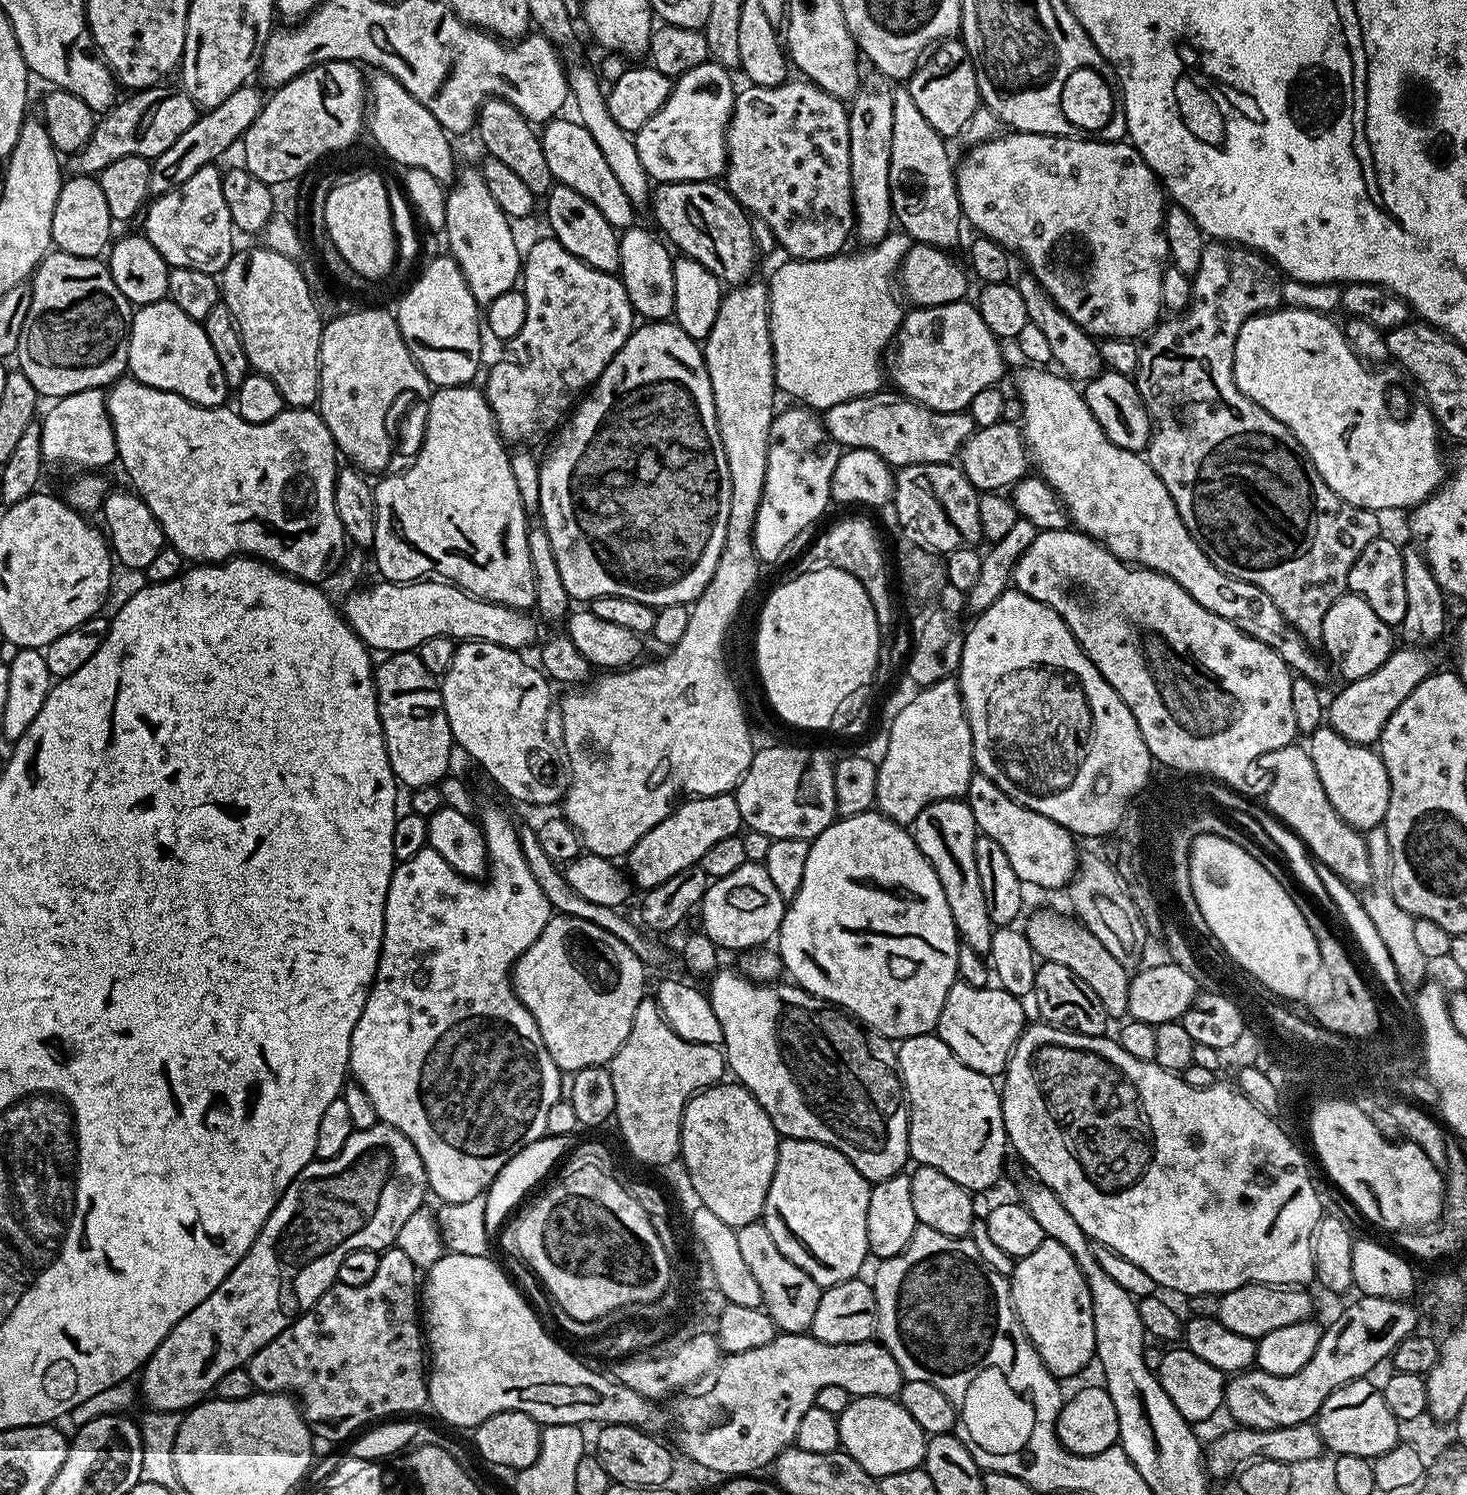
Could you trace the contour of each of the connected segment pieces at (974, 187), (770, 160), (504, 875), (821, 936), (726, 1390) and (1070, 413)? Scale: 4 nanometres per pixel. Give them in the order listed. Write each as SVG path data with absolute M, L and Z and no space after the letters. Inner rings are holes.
M1009 131L1008 136L1004 135L997 134L991 140L983 140L980 144L971 145L967 149L968 153L965 154L964 161L961 164L959 161L956 168L956 189L963 219L967 223L969 220L977 228L975 231L979 235L989 236L1019 259L1021 256L1028 263L1027 271L1036 277L1036 283L1048 291L1052 301L1089 336L1140 338L1151 333L1162 316L1162 278L1164 269L1169 263L1168 243L1164 233L1166 193L1160 181L1153 176L1142 154L1138 154L1138 150L1133 148L1131 143L1115 140L1075 140L1069 136L1013 131Z
M792 78L769 88L741 87L728 123L726 187L745 212L757 221L760 219L772 231L773 238L788 251L791 259L825 260L841 255L856 222L850 176L850 126L845 101L826 94L826 90L803 78Z
M488 808L484 813L479 813L478 825L480 831L484 833L490 861L483 882L459 876L450 866L450 862L442 858L442 854L429 847L414 854L414 858L399 861L392 871L390 890L386 894L384 937L380 947L380 961L376 967L376 978L372 981L371 990L368 991L362 1018L358 1018L358 1026L354 1026L348 1055L351 1079L360 1084L362 1090L366 1090L370 1102L374 1102L377 1121L389 1124L391 1128L397 1128L402 1134L406 1134L406 1138L410 1138L414 1150L418 1150L418 1158L422 1158L431 1195L436 1195L440 1199L438 1201L444 1204L468 1202L475 1195L487 1190L510 1158L514 1158L528 1143L545 1135L546 1114L550 1114L550 1106L554 1106L554 1102L561 1100L559 1094L561 1071L550 1058L542 1042L538 1022L534 1022L530 1010L526 1010L526 1006L522 1006L522 1002L516 997L510 979L516 960L523 952L530 950L530 946L534 946L538 934L542 934L546 922L554 915L554 911L526 864L526 858L519 844L517 827L512 824L507 814L500 808Z
M879 810L854 814L833 820L822 834L808 845L806 854L806 870L802 873L802 886L798 886L798 894L787 901L782 918L782 926L778 933L778 955L783 964L783 971L804 991L837 1008L843 1008L865 1028L879 1036L887 1036L893 1042L909 1040L915 1036L927 1036L935 1033L936 1023L942 1014L942 1006L946 1002L946 994L950 994L950 986L957 983L958 952L961 941L956 934L954 918L950 914L950 906L946 906L946 894L942 894L942 882L938 882L938 874L934 874L934 866L926 862L926 858L918 850L911 831L907 827L896 824L886 818Z
M798 1332L777 1334L773 1340L766 1342L766 1346L725 1355L722 1364L723 1367L715 1373L716 1385L709 1392L704 1392L701 1396L680 1394L675 1397L677 1400L672 1404L677 1424L675 1447L677 1449L680 1447L684 1451L681 1453L698 1466L709 1467L710 1470L716 1471L720 1478L759 1473L759 1468L767 1469L783 1448L793 1447L798 1434L798 1425L802 1423L806 1410L813 1408L818 1392L824 1386L842 1386L852 1398L857 1396L896 1398L899 1397L900 1387L905 1381L898 1362L894 1362L892 1355L879 1342L831 1344L816 1340L810 1334Z
M1052 370L1028 371L1032 372L1021 374L1018 391L1024 411L1024 442L1040 479L1045 480L1060 495L1061 502L1068 509L1069 521L1093 540L1099 540L1124 563L1166 574L1171 580L1178 582L1178 586L1182 586L1182 590L1186 590L1186 594L1190 594L1190 598L1194 598L1198 606L1206 606L1206 610L1222 618L1237 621L1247 636L1253 636L1258 642L1270 646L1274 654L1278 654L1278 658L1282 658L1282 662L1286 662L1296 676L1304 676L1317 686L1324 686L1328 680L1328 672L1330 673L1325 657L1312 656L1308 649L1311 648L1309 641L1304 640L1302 634L1298 634L1298 630L1294 630L1294 626L1286 622L1286 618L1282 618L1282 610L1278 610L1278 606L1274 606L1274 602L1270 602L1268 595L1258 590L1258 586L1242 582L1218 570L1218 566L1210 562L1202 546L1198 546L1198 542L1182 522L1174 506L1174 498L1170 498L1162 478L1154 474L1147 459L1141 453L1114 446L1114 442L1106 438L1102 426L1098 426L1098 418L1094 418L1094 414L1090 414L1090 406L1086 406L1083 391L1069 377L1055 371L1048 372Z

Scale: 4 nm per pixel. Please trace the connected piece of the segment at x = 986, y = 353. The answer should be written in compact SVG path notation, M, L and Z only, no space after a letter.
M963 299L942 306L913 307L908 311L903 313L890 352L890 380L896 383L893 384L895 391L901 396L908 396L914 402L939 412L962 412L972 403L974 394L1001 383L1000 379L1004 376L1002 344L990 326L982 322L982 314L976 309L975 303Z

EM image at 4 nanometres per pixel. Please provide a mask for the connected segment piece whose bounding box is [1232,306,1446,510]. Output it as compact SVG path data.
M1288 307L1252 316L1238 330L1232 351L1234 382L1238 390L1278 418L1278 422L1298 438L1310 462L1314 462L1318 474L1322 474L1322 482L1326 482L1338 498L1373 510L1415 508L1446 479L1446 464L1440 461L1441 433L1431 408L1424 402L1412 404L1408 408L1408 420L1399 420L1388 405L1388 391L1396 380L1395 374L1371 372L1373 369L1350 350L1343 327L1330 317L1308 308Z

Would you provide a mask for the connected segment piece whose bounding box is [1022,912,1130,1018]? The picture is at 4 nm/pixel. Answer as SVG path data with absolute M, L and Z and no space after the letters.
M1036 912L1029 918L1028 925L1023 925L1022 931L1041 961L1058 962L1058 966L1067 966L1074 970L1074 974L1078 974L1078 978L1082 978L1082 982L1086 982L1086 986L1090 986L1090 990L1094 990L1094 994L1102 998L1102 1006L1106 1006L1109 1018L1127 1017L1129 969L1120 965L1118 958L1114 958L1114 954L1110 954L1110 950L1106 950L1106 946L1098 942L1089 928L1073 924L1055 920L1044 912Z

